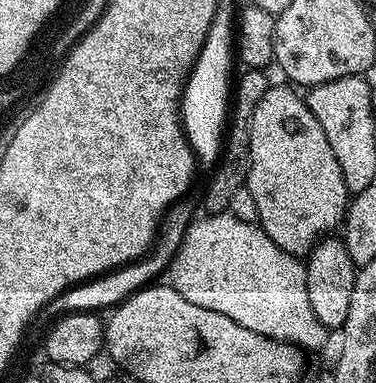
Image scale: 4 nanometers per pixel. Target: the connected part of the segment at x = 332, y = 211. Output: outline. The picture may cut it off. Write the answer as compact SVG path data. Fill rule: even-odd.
M271 85L256 105L250 122L250 168L245 187L256 197L258 226L289 255L305 256L319 239L343 226L348 206L348 192L344 185L344 173L340 173L340 161L320 129L320 121L312 117L305 98L293 86Z

